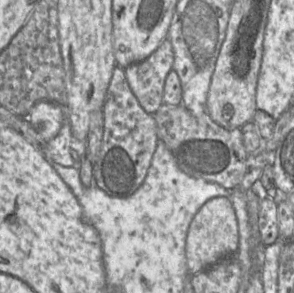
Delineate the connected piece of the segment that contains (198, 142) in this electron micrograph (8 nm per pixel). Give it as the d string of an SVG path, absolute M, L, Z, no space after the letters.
M163 103L153 117L158 139L165 143L184 173L217 183L227 190L239 187L249 156L243 144L241 129L228 130L215 123L207 112L194 115L182 104L172 106Z

